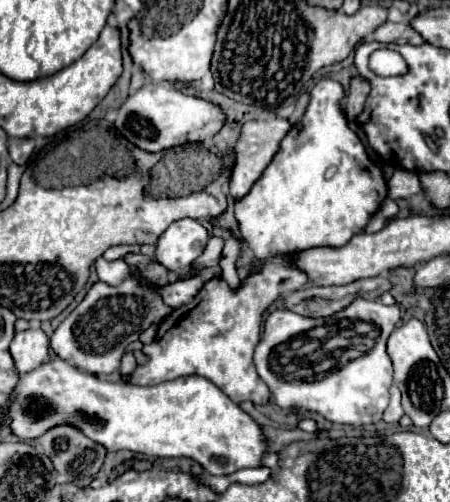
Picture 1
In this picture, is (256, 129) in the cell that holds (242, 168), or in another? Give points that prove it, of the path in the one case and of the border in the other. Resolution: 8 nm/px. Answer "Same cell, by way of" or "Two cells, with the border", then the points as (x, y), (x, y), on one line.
Same cell, by way of (259, 156)

